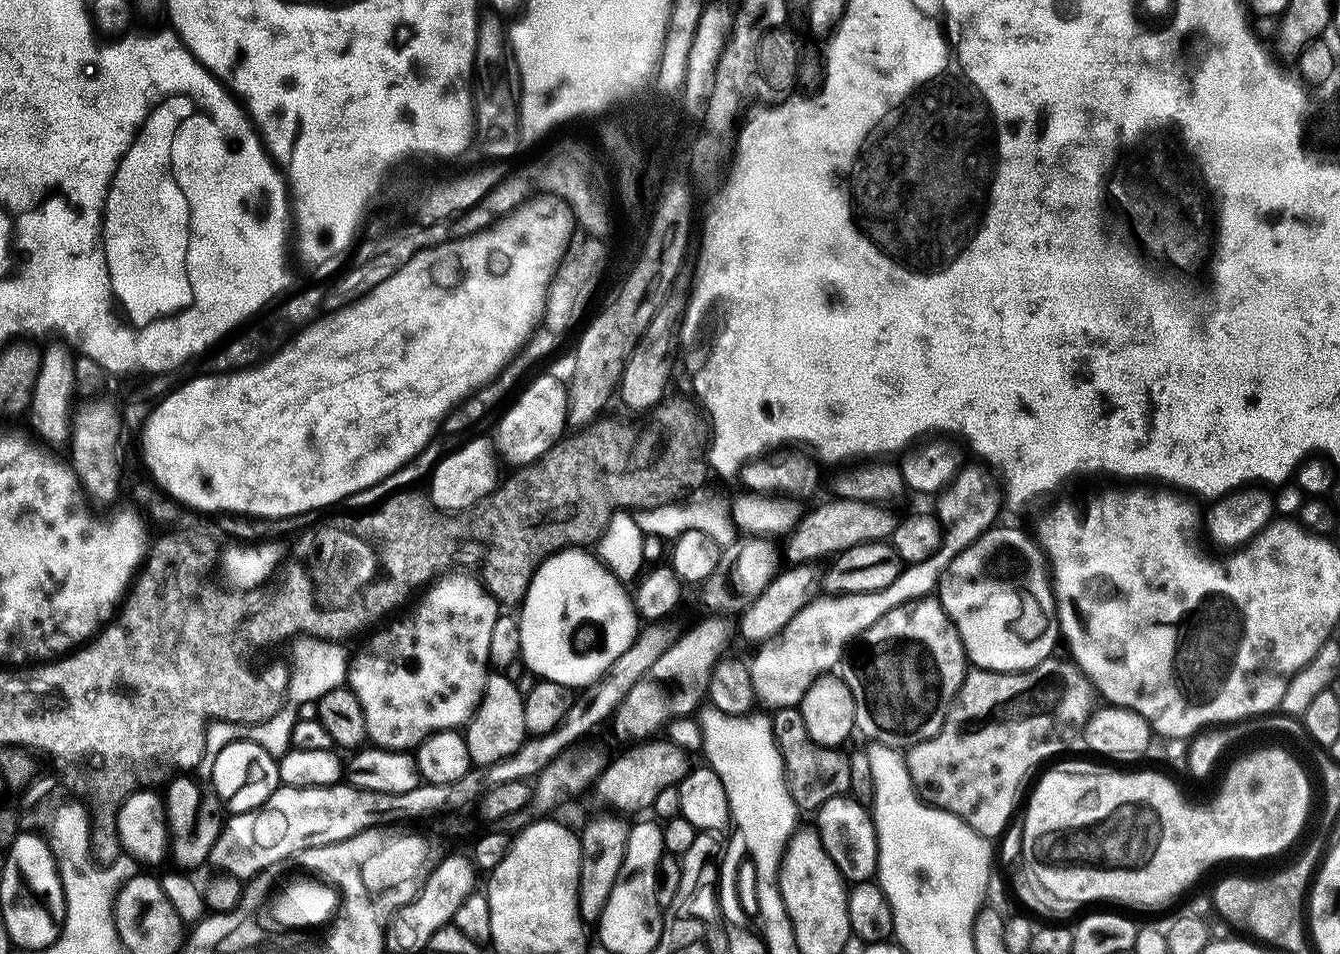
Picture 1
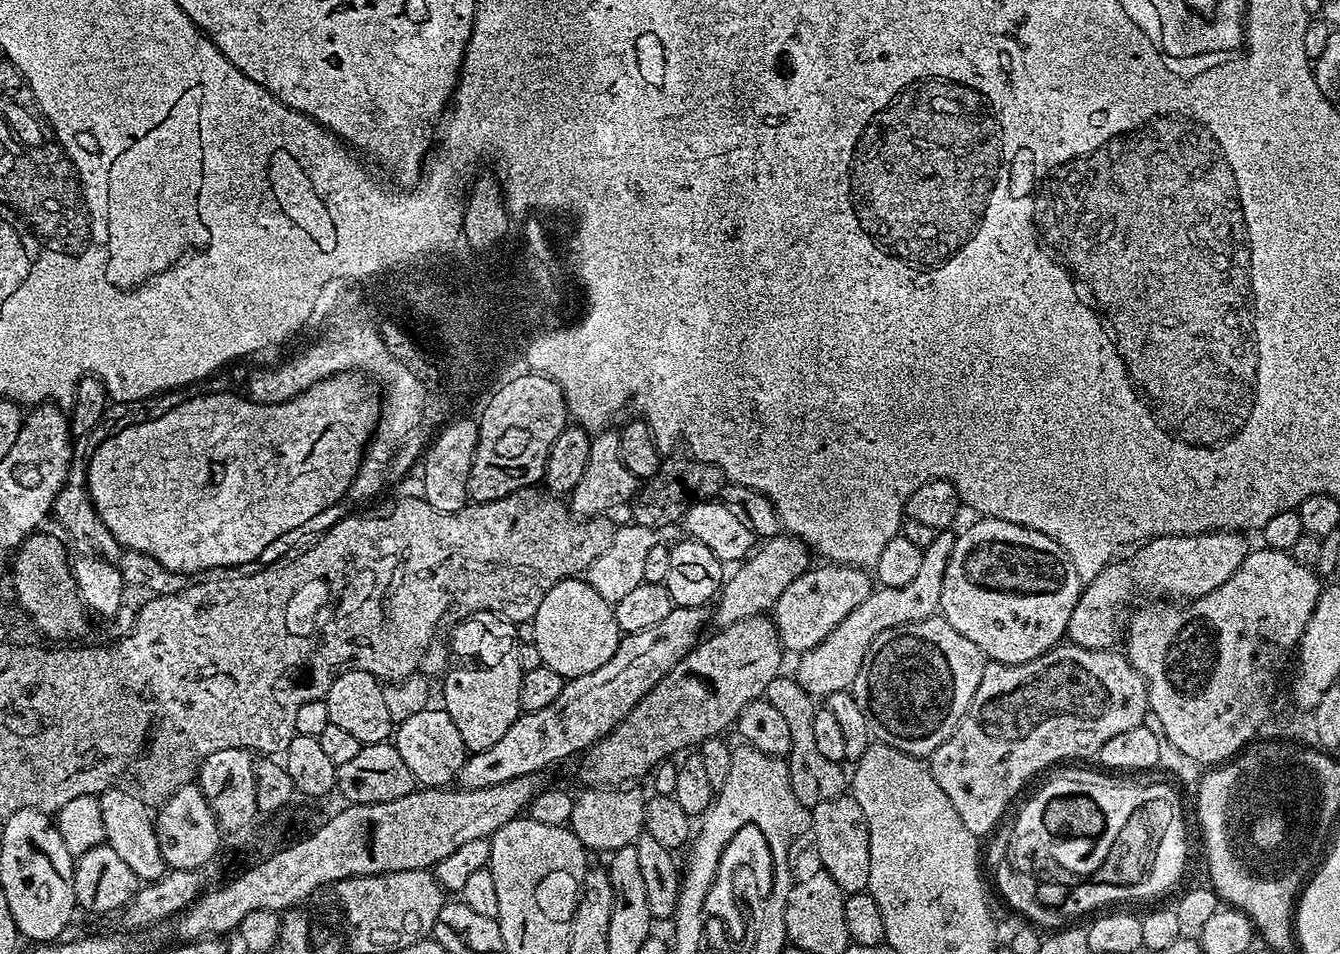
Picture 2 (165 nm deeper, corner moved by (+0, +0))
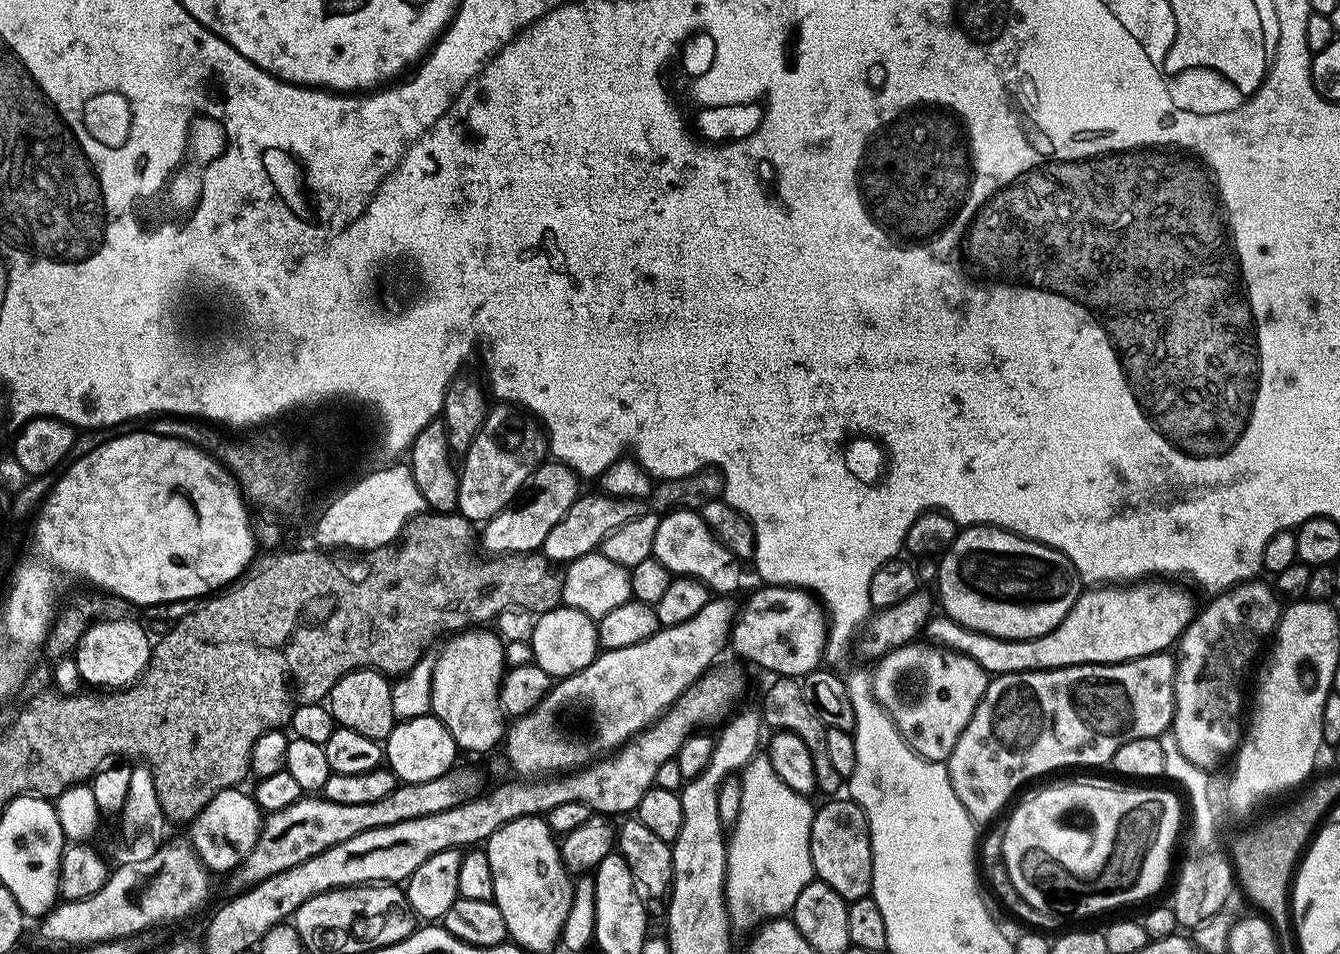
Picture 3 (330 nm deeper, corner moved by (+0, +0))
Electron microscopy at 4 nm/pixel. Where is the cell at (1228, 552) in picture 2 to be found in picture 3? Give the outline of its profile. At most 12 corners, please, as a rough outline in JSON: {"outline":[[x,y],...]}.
{"outline":[[1166,582],[1092,586],[1033,640],[936,614],[932,644],[992,676],[1168,652],[1191,600]]}

